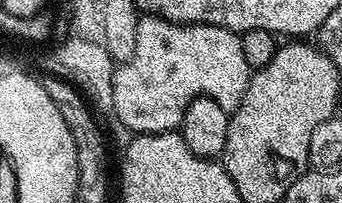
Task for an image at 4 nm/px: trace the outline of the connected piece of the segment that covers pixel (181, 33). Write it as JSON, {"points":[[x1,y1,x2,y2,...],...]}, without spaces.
{"points":[[144,17,141,18,138,25,138,45,134,45,134,57,130,57,128,63,119,64,113,73,113,101,110,107,112,111,116,110,118,123,128,128,129,132,157,135,163,131,176,131,186,113,186,109,190,105,190,101,194,101,199,95,209,95,211,99,218,101,218,105,222,105,222,109,226,109,229,113,235,111,246,93,249,78,250,72,246,65,246,57,242,54,242,41,237,32,228,31,224,27,206,25,205,23,171,23,168,19,159,17]]}

